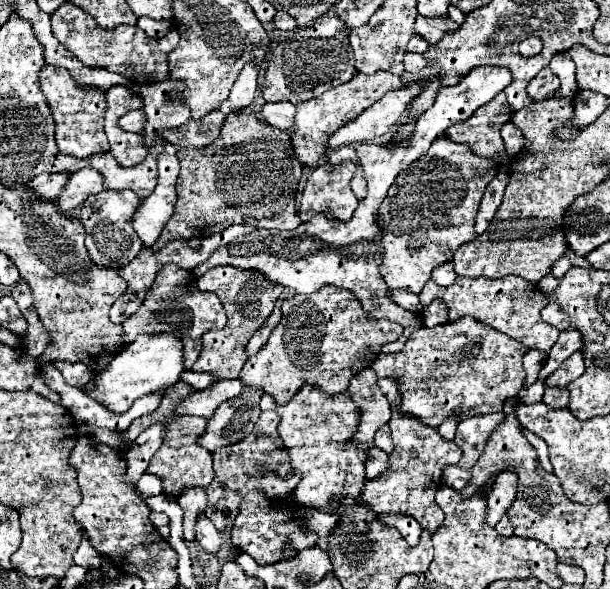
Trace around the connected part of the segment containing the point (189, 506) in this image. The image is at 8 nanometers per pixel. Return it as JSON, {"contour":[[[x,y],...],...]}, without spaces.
{"contour":[[[186,487],[182,493],[176,497],[178,505],[184,511],[184,539],[194,541],[194,521],[200,511],[206,509],[206,491],[198,487]]]}

